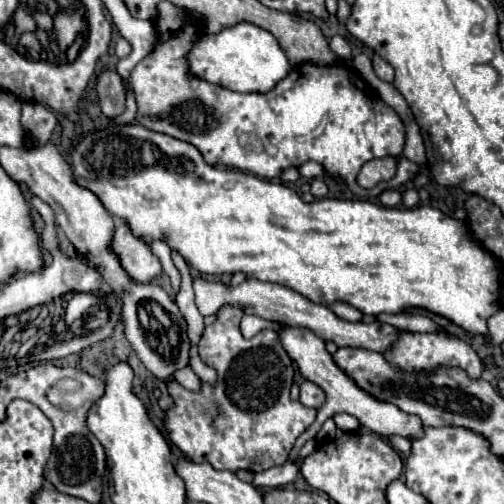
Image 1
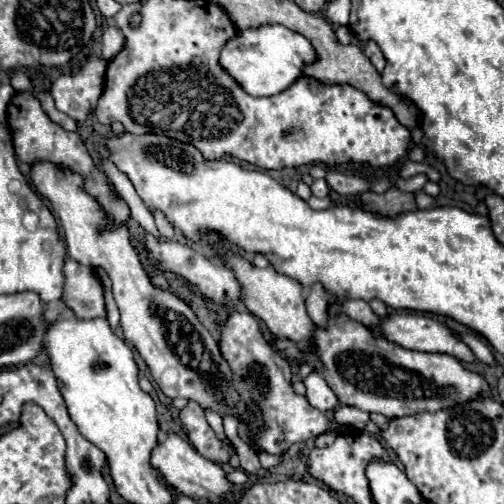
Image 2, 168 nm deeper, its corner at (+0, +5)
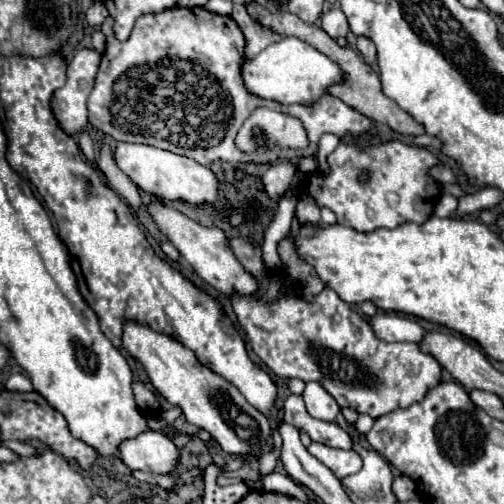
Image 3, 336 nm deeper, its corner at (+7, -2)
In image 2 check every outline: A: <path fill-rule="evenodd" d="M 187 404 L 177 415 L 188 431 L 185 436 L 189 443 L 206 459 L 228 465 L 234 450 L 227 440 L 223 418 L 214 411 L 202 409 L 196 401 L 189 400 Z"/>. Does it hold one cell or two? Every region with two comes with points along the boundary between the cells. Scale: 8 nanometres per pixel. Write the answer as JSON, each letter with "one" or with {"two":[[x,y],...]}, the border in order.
{"A":{"two":[[205,410],[204,416],[215,435],[220,440],[226,440]]}}

